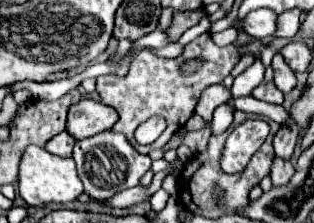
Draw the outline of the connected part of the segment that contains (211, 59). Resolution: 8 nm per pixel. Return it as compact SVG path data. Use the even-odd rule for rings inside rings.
M202 33L200 37L196 37L194 41L190 41L188 45L184 45L184 51L174 57L174 59L164 59L164 57L158 57L150 47L142 47L142 49L136 49L136 51L128 51L128 57L130 57L130 69L128 69L128 75L124 77L118 77L114 73L108 73L108 75L102 75L98 77L98 93L102 97L102 103L114 107L120 115L120 121L114 125L112 131L118 131L122 135L126 135L126 139L132 143L132 147L138 151L138 153L150 153L152 149L160 149L164 147L170 137L184 127L184 123L190 119L190 115L194 113L194 107L196 107L196 101L200 97L200 93L208 87L208 85L214 85L214 83L222 83L230 71L234 69L234 65L238 63L240 59L240 51L236 45L228 45L228 47L216 47L210 39L210 33ZM192 57L200 57L204 59L204 63L192 77L184 77L180 75L180 65L186 61L186 59L192 59ZM150 117L162 117L166 119L168 127L164 129L164 133L158 137L158 141L150 147L142 147L138 145L138 141L134 139L134 131L138 129L140 123L148 121Z

